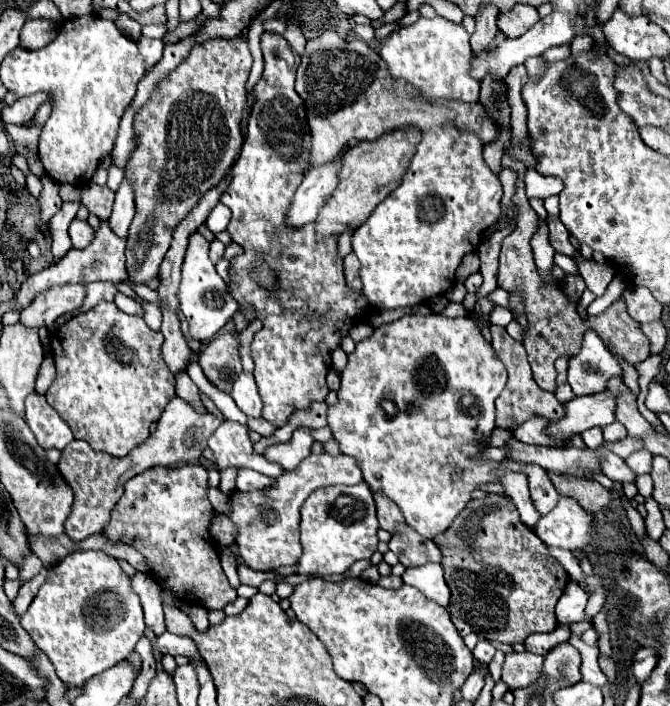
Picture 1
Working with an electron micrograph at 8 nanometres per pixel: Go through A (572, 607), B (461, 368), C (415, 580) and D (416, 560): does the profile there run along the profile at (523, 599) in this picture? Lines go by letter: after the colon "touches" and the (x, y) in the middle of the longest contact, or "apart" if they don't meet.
A: touches (556, 604)
B: touches (454, 520)
C: touches (446, 583)
D: touches (438, 549)

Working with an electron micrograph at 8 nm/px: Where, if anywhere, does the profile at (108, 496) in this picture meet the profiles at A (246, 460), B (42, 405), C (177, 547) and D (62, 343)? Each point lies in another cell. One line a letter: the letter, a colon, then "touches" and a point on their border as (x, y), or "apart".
A: touches (213, 433)
B: touches (66, 444)
C: touches (123, 490)
D: touches (109, 452)

